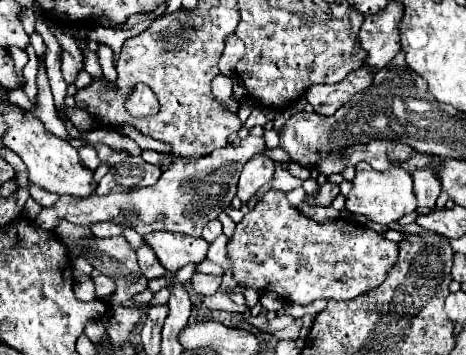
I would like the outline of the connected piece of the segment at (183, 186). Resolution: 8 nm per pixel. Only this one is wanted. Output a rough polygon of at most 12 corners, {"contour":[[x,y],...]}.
{"contour":[[248,135],[175,160],[135,192],[61,196],[31,222],[111,220],[139,234],[199,238],[235,198],[245,162],[265,148]]}

